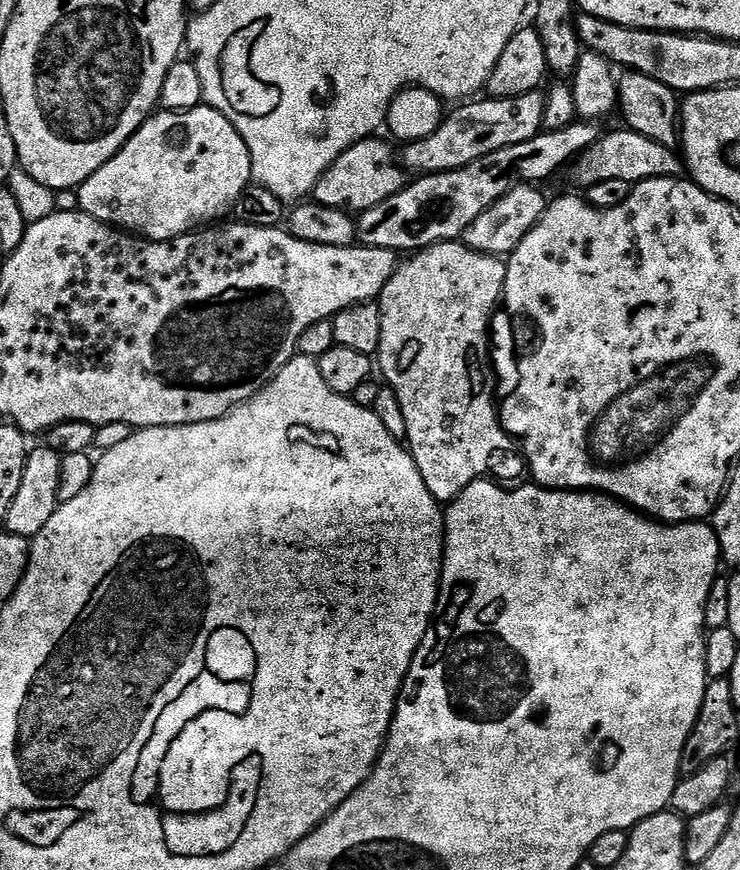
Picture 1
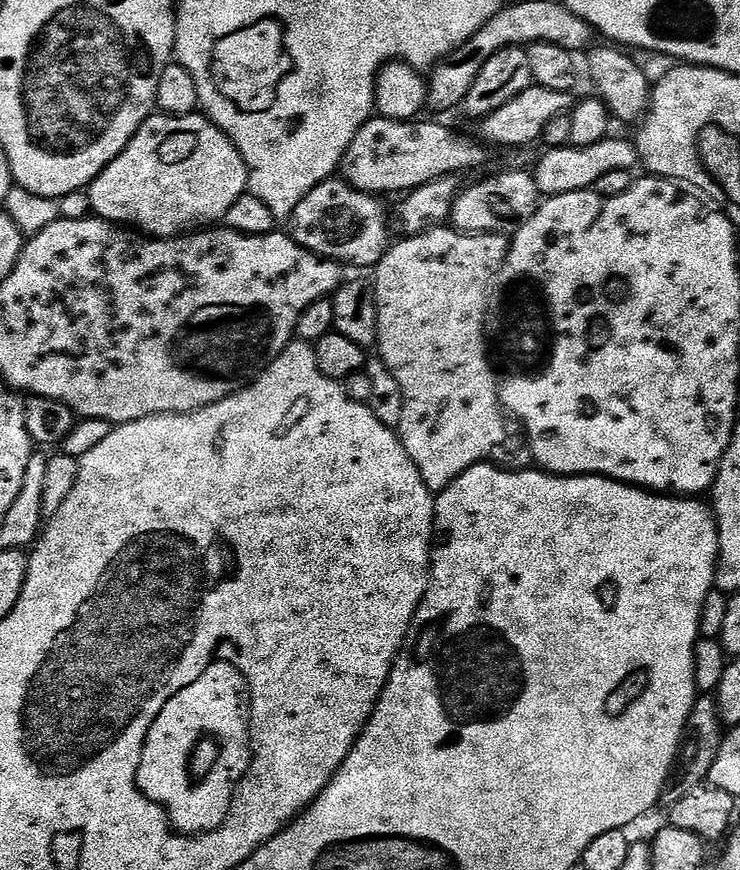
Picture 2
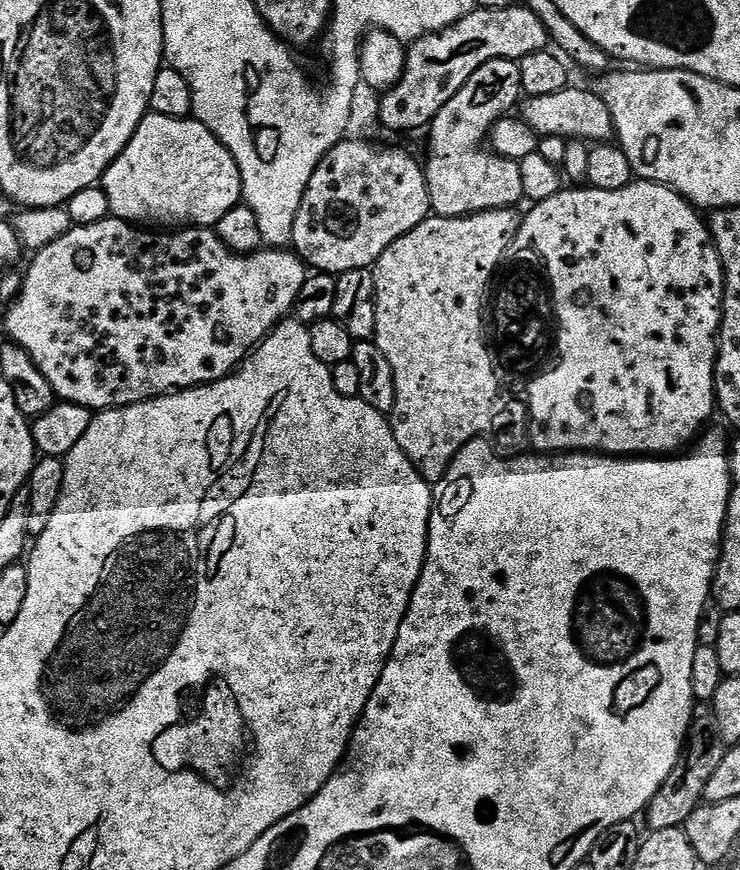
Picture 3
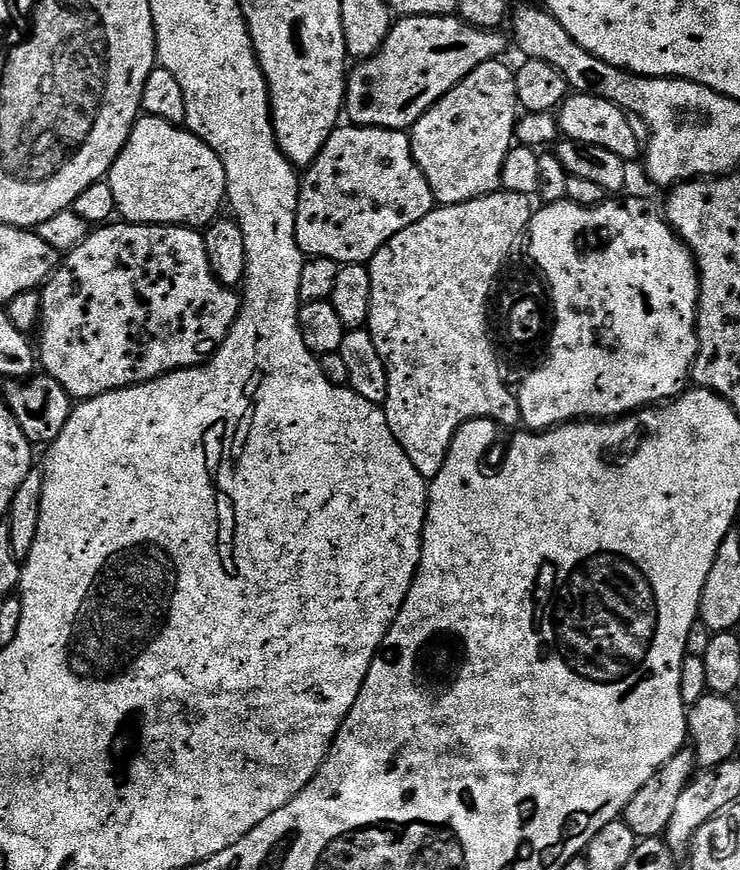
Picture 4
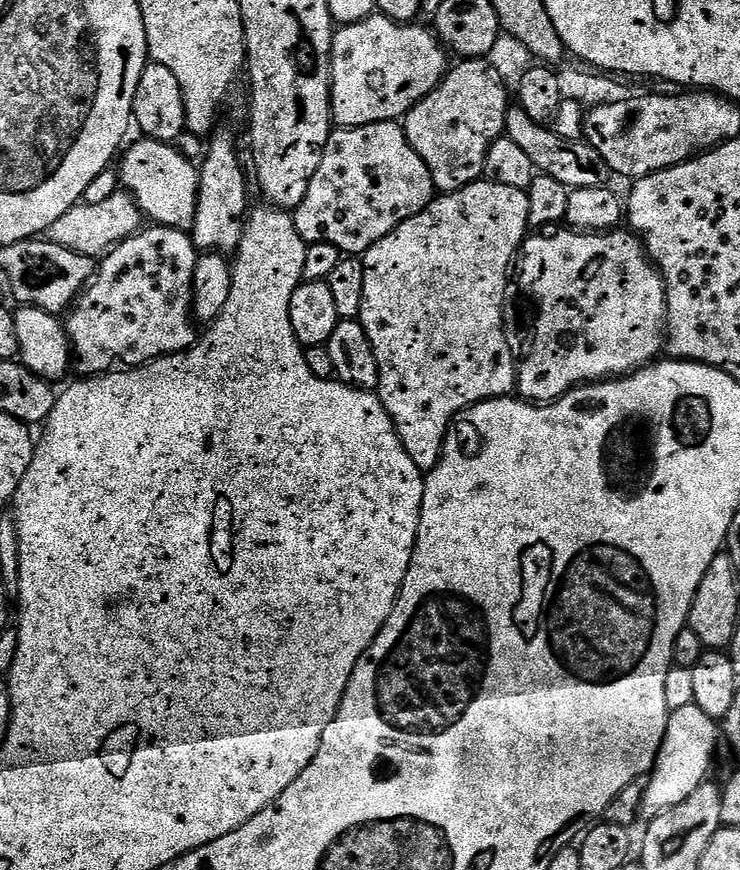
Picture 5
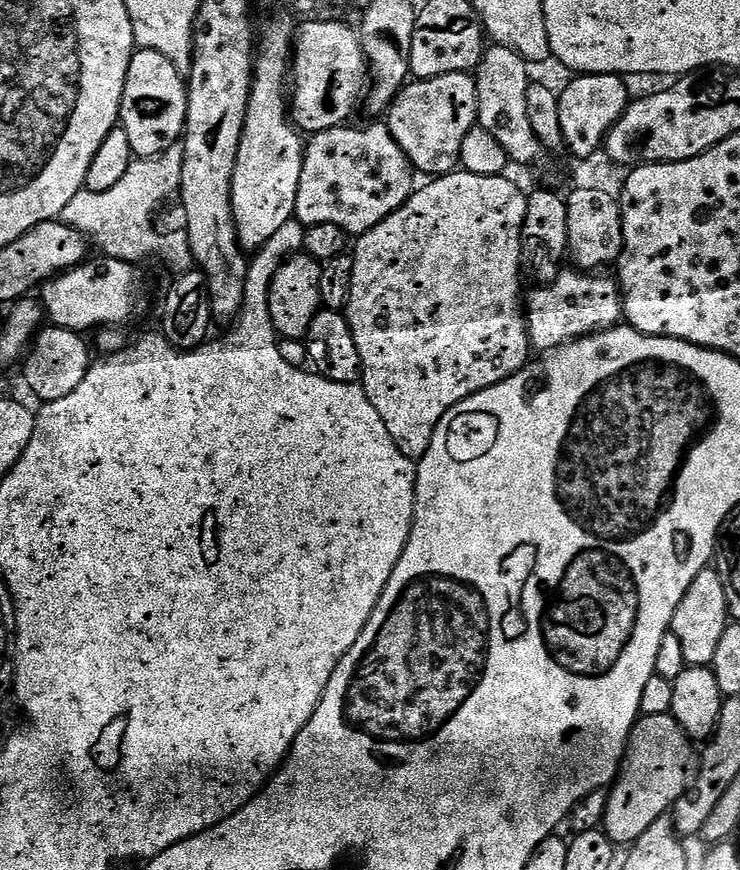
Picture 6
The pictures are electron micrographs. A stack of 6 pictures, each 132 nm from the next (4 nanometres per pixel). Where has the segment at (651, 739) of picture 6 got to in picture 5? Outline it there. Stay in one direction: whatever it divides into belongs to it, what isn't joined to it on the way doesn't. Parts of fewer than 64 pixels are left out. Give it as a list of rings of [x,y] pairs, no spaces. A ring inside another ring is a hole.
[[[697,704],[682,706],[682,710],[674,710],[668,718],[668,729],[660,752],[656,755],[656,767],[652,769],[644,786],[642,812],[651,818],[670,810],[670,806],[678,806],[678,802],[686,802],[698,786],[709,779],[708,771],[712,768],[712,759],[716,756],[716,736],[718,740],[717,721],[705,714]]]

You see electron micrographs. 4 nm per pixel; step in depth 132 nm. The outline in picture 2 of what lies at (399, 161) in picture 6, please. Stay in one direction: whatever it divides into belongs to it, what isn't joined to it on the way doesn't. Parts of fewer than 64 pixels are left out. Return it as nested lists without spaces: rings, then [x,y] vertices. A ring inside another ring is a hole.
[[[329,178],[323,180],[306,198],[298,202],[290,221],[290,235],[306,250],[313,252],[315,256],[323,256],[326,260],[334,260],[341,266],[353,264],[356,268],[375,269],[380,259],[388,253],[390,239],[388,240],[388,212],[379,195],[358,190],[352,184],[348,184],[343,178]]]

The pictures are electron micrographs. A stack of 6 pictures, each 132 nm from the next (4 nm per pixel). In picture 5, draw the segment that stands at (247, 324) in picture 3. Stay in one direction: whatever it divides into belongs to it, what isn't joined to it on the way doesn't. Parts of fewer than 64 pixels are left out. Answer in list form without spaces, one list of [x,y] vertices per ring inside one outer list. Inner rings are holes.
[[[163,226],[145,227],[143,230],[137,232],[135,236],[126,238],[122,243],[116,245],[111,252],[107,253],[99,261],[88,287],[80,293],[76,303],[72,305],[66,316],[68,340],[72,344],[75,371],[80,371],[79,375],[84,378],[89,376],[103,376],[104,373],[113,371],[117,366],[138,368],[141,364],[149,364],[152,360],[157,360],[159,356],[172,356],[176,352],[186,352],[189,348],[193,348],[198,339],[198,331],[196,332],[197,325],[194,323],[194,317],[192,315],[192,283],[194,282],[194,266],[196,265],[197,255],[198,249],[192,243],[189,233],[180,232],[176,228],[166,228]]]

